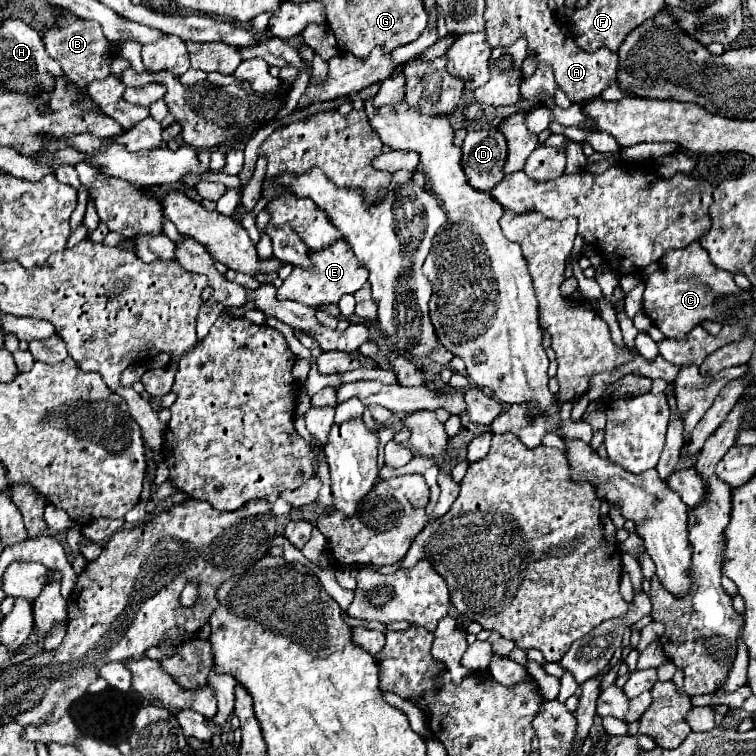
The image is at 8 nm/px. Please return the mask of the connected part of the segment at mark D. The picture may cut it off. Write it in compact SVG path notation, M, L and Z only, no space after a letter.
M498 130L468 132L466 140L462 144L462 168L466 172L466 178L468 178L470 186L478 188L478 190L484 190L484 192L492 190L504 178L502 166L506 162L506 152L508 152L506 140Z

